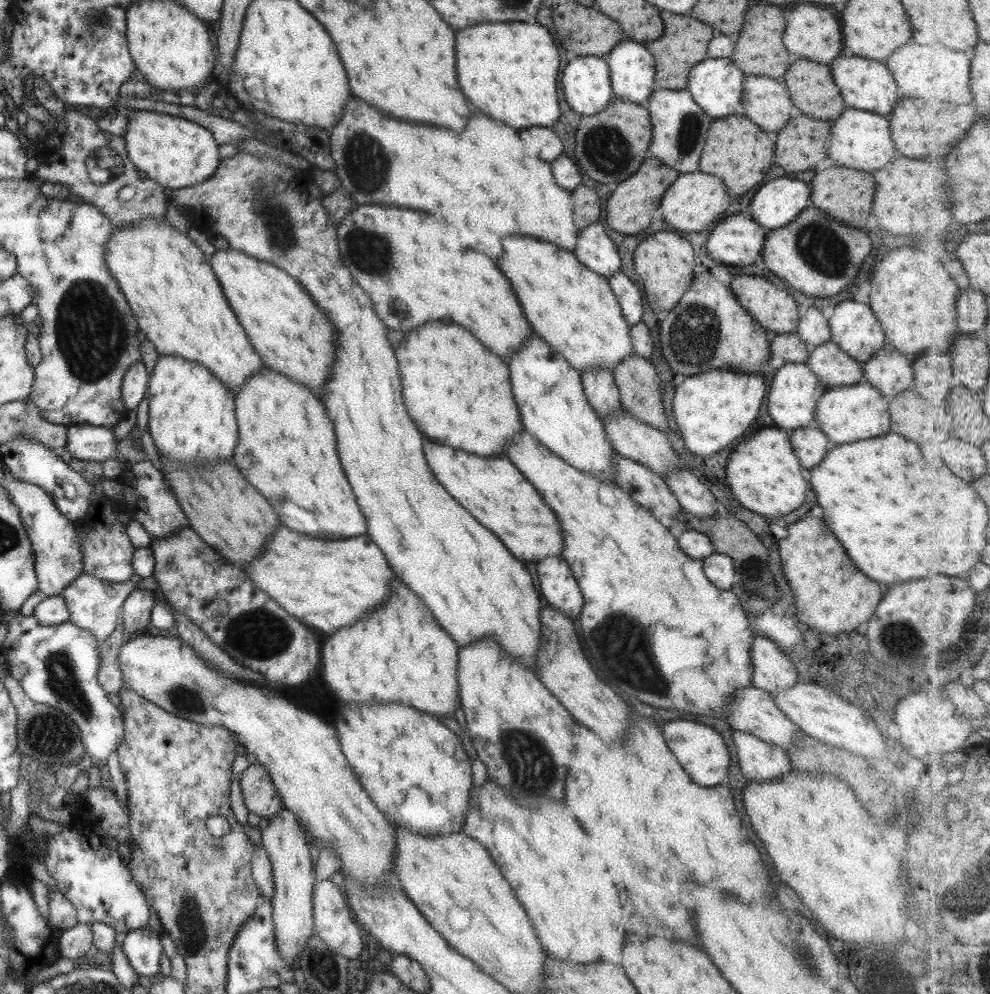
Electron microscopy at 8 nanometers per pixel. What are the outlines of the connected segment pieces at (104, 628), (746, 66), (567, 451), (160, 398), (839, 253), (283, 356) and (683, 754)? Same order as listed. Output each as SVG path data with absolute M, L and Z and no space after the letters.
M81 573L74 581L71 581L61 591L61 598L69 612L69 622L75 626L90 632L95 640L100 643L109 636L117 622L117 608L122 608L127 595L136 588L136 583L131 581L122 583L109 583L97 579L91 575Z
M755 5L744 12L743 26L737 32L735 48L731 51L729 58L733 64L747 76L771 76L779 78L785 74L789 66L789 54L785 52L781 44L785 20L781 18L781 12L774 5Z
M532 333L527 340L523 340L517 353L509 356L508 370L523 430L579 472L612 482L614 450L611 441L605 437L603 423L587 402L581 377L571 364Z
M159 355L145 390L148 394L147 432L158 452L165 454L175 464L203 466L219 460L229 460L237 440L237 425L234 414L235 391L223 386L201 364L183 360L179 356Z
M813 206L805 208L791 224L766 234L764 242L761 258L767 270L785 280L791 288L817 298L841 292L857 276L857 270L871 248L865 232L847 228Z
M231 248L215 250L209 265L237 322L243 327L253 350L263 360L263 366L281 376L287 376L289 380L295 380L297 384L303 384L305 388L311 388L311 392L315 392L315 396L321 399L323 384L327 382L335 358L335 329L299 281L271 264L254 260Z
M673 720L663 726L662 738L666 743L667 749L677 759L681 768L688 774L688 777L699 786L715 786L715 784L725 783L726 775L729 770L729 754L721 736L708 725L698 724L698 721Z

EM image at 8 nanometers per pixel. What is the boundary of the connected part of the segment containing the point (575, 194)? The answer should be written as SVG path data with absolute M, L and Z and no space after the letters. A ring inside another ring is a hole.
M583 182L583 186L579 183L570 191L573 199L573 224L576 229L582 229L589 223L597 222L601 214L601 202L597 194L591 188L585 188L585 184L587 182Z

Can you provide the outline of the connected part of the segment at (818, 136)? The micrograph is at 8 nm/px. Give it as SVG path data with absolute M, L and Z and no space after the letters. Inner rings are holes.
M799 116L789 120L783 130L777 132L775 156L777 164L785 172L801 172L817 164L825 156L825 142L829 134L829 124Z

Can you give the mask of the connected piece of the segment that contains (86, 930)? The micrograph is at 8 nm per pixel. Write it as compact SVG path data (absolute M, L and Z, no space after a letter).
M77 923L57 934L61 956L83 962L93 951L91 925Z

